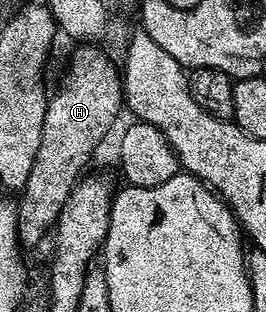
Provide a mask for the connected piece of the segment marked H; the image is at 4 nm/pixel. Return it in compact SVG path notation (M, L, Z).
M78 45L74 51L74 56L70 59L70 68L66 71L66 76L62 79L62 88L59 89L58 95L51 94L46 100L46 112L44 113L44 133L40 137L40 149L36 152L36 161L32 161L32 173L28 173L28 181L22 186L20 194L16 199L18 209L18 242L23 248L34 247L42 238L51 234L52 228L57 224L60 213L64 209L64 201L68 201L68 193L72 193L72 189L83 178L84 170L82 166L89 161L94 155L94 150L102 143L102 138L109 133L114 127L114 122L118 119L118 114L124 111L124 100L122 98L122 76L120 67L117 62L114 63L98 48L98 45Z

